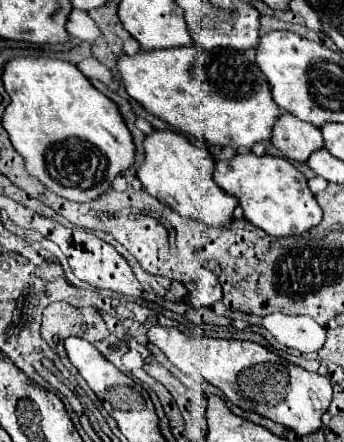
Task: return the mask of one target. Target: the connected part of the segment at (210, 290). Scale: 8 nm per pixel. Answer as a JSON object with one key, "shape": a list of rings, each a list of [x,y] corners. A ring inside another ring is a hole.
{"shape":[[[201,269],[199,279],[197,279],[197,287],[191,291],[191,303],[195,307],[211,307],[215,301],[221,299],[221,285],[215,273]]]}

